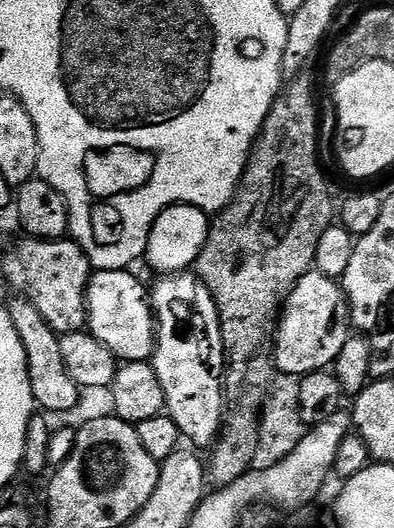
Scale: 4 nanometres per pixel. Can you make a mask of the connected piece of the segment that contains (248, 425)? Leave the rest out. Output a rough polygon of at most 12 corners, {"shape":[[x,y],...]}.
{"shape":[[306,76],[279,93],[196,277],[226,413],[208,478],[253,464],[278,319],[336,202]]}

